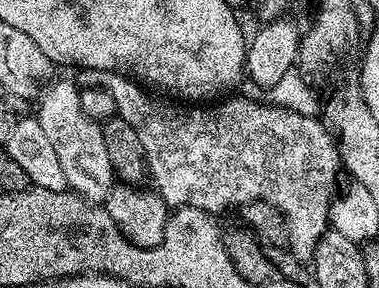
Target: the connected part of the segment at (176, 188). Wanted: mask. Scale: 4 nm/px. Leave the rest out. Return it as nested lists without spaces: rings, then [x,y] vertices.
[[[81,68],[74,79],[82,89],[100,87],[110,93],[114,99],[115,114],[129,122],[141,136],[149,176],[169,208],[193,207],[216,217],[227,207],[239,209],[246,203],[261,199],[283,213],[284,227],[288,230],[287,250],[301,261],[311,260],[316,254],[318,241],[330,227],[332,201],[338,191],[336,174],[342,171],[336,136],[328,130],[323,118],[292,112],[288,108],[273,106],[268,101],[259,103],[256,99],[225,98],[207,105],[168,105],[167,100],[151,93],[131,76],[116,71]]]

